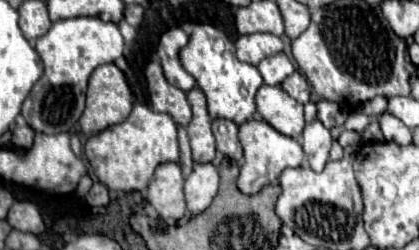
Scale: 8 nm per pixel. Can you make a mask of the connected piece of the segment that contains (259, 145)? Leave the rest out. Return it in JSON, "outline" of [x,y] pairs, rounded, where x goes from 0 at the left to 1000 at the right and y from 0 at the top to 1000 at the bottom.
{"outline":[[[604,472],[604,480],[580,488],[570,504],[570,568],[580,584],[585,640],[580,640],[580,664],[575,664],[575,688],[570,688],[566,752],[580,776],[613,776],[628,744],[656,728],[666,712],[666,696],[675,688],[675,672],[709,672],[728,640],[718,576],[704,552],[661,528],[632,480],[609,480]]]}

